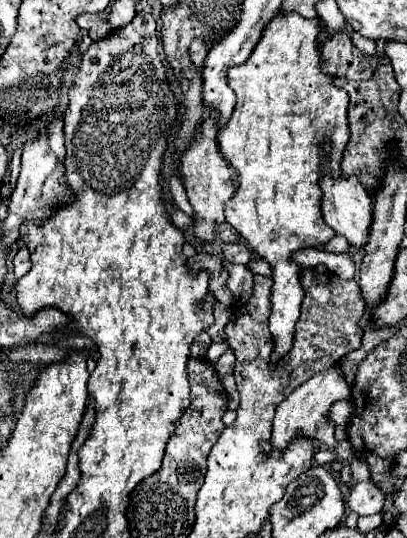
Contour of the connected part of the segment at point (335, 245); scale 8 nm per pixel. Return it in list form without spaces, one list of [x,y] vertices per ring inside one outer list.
[[[334,236],[332,240],[328,240],[328,242],[322,246],[324,252],[336,252],[336,254],[346,252],[348,248],[350,248],[350,244],[348,244],[346,238],[342,238],[342,236]]]

